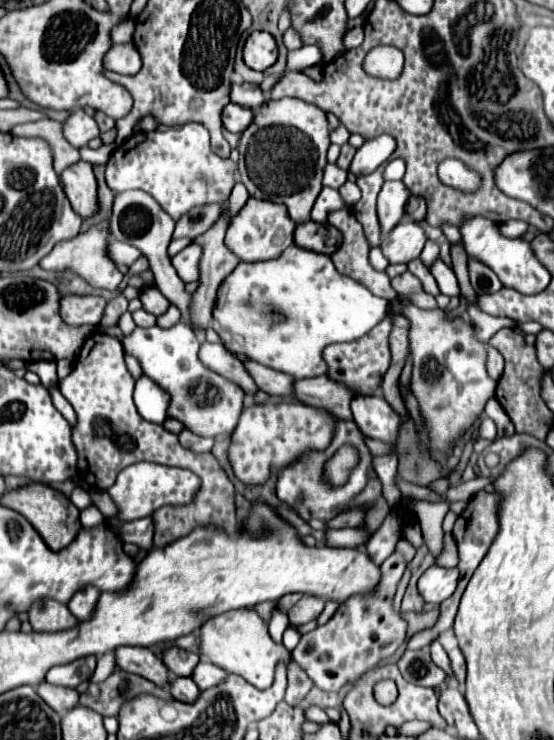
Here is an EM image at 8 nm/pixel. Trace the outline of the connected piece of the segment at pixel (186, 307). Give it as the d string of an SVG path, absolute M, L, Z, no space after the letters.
M126 191L116 195L114 199L114 211L112 211L112 219L110 219L110 233L118 239L124 241L128 245L134 245L136 249L142 251L142 255L150 261L150 271L154 273L154 281L156 287L162 291L162 295L180 309L182 319L186 323L192 321L192 293L186 291L186 283L180 281L170 255L168 255L168 245L172 239L172 231L174 231L174 221L172 217L168 217L168 213L164 213L164 209L160 209L160 205L156 201L152 201L152 197L144 191Z

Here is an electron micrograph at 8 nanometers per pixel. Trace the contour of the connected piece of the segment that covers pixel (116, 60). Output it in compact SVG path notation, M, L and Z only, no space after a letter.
M132 43L112 45L112 49L104 57L104 69L120 75L136 75L140 71L140 65L140 55Z

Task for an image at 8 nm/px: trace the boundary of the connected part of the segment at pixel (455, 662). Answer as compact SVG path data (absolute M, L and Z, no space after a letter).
M452 647L448 651L448 657L450 657L450 663L452 663L452 669L456 673L456 679L460 683L460 687L464 685L464 679L466 679L466 661L464 661L464 655L460 651L460 647Z

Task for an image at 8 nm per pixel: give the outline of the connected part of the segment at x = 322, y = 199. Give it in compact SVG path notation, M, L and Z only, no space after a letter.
M324 187L314 203L310 218L314 222L321 224L327 221L329 213L338 211L342 207L346 207L346 203L340 197L340 193L336 189L332 189L332 187Z

